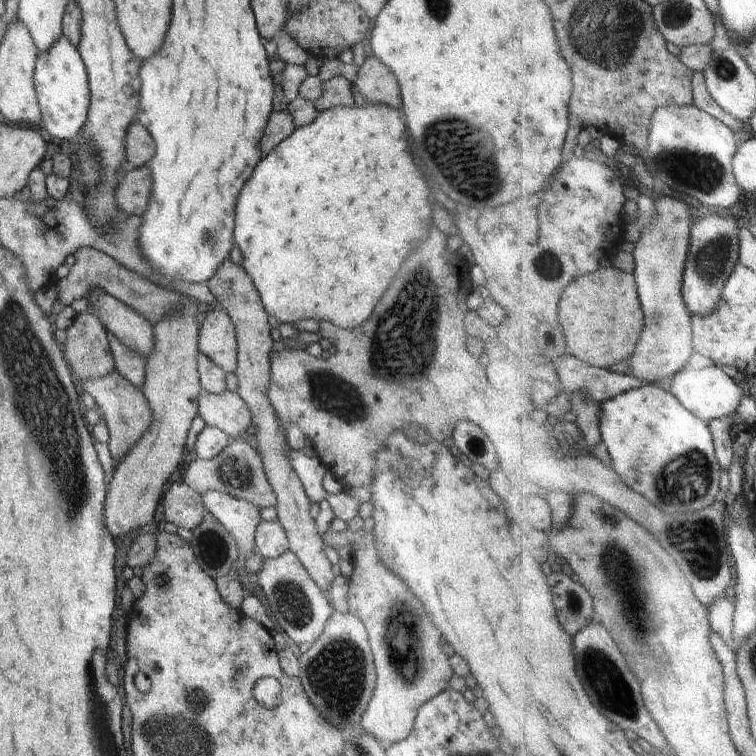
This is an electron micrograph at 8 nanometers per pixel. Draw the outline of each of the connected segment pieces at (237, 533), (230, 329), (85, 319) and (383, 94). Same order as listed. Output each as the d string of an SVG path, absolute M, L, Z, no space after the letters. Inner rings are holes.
M204 492L201 494L205 510L219 520L229 532L238 548L238 560L245 563L246 558L256 553L255 534L260 520L260 508L223 492Z
M224 310L203 312L201 316L198 350L222 370L234 372L237 367L237 336L235 326Z
M91 311L76 314L65 334L63 356L78 379L94 380L116 370L106 330Z
M374 56L366 57L360 66L355 85L368 103L385 105L402 113L403 105L396 78Z

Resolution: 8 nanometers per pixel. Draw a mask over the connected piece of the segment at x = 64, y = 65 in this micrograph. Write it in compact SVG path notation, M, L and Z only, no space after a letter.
M62 36L47 52L38 53L33 82L41 111L41 126L52 137L78 143L88 119L91 93L86 68L77 48Z

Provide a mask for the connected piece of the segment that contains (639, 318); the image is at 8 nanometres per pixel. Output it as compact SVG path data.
M613 265L580 276L564 294L560 312L560 326L563 331L566 328L570 354L594 367L630 362L647 324L635 274L622 272Z

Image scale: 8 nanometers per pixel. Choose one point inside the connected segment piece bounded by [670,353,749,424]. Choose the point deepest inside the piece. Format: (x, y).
(709, 392)

